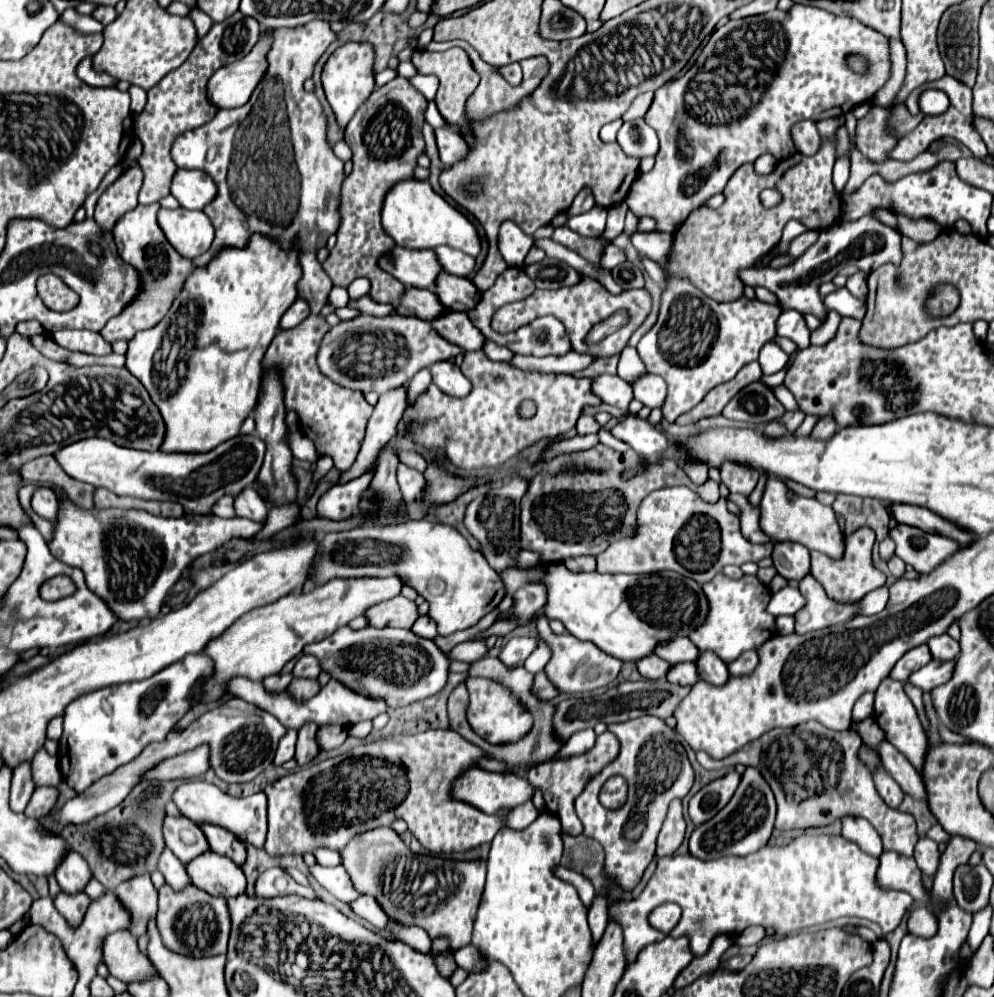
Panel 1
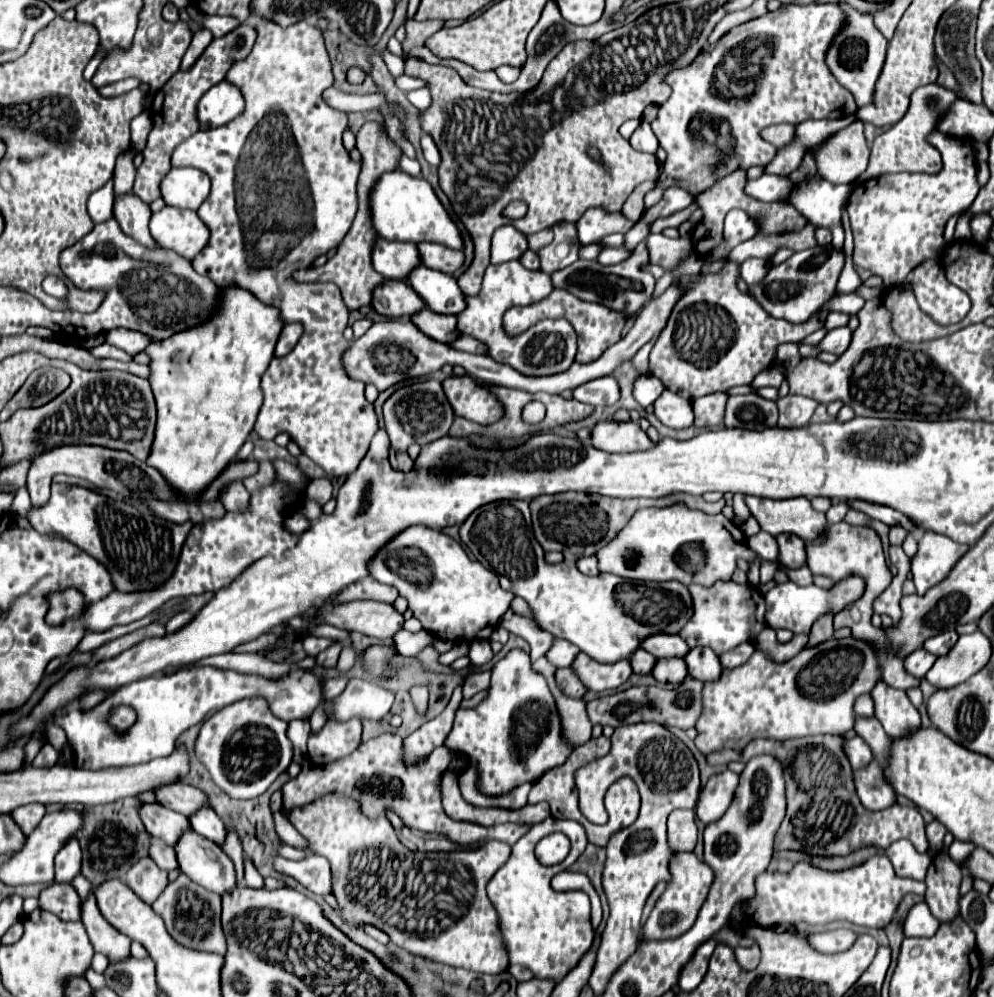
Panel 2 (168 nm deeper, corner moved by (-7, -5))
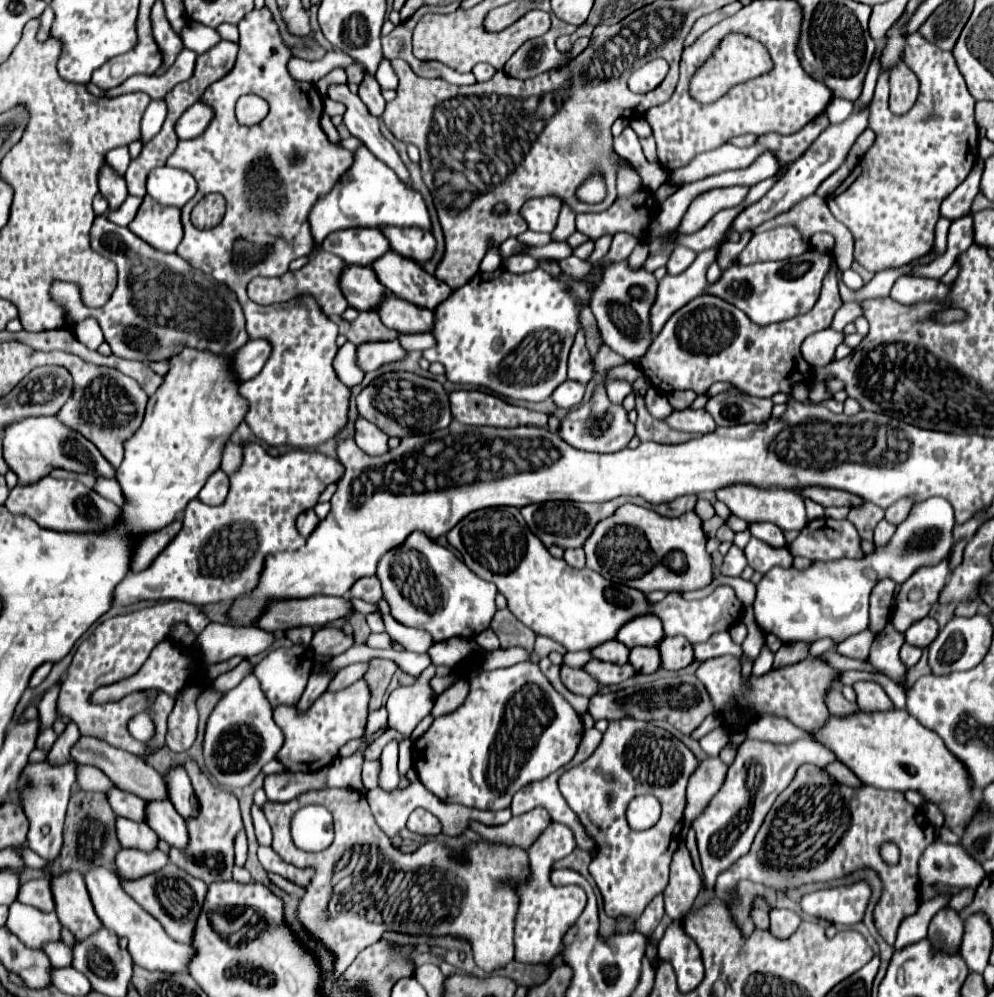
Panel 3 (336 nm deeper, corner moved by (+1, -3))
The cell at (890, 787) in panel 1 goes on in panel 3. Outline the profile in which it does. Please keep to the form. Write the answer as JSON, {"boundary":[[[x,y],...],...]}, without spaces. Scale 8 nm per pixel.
{"boundary":[[[828,763],[826,767],[826,773],[830,773],[830,777],[834,779],[834,781],[838,781],[838,783],[844,783],[844,785],[848,785],[848,787],[860,787],[862,783],[860,783],[860,779],[846,767],[846,765],[842,765],[842,763]]]}

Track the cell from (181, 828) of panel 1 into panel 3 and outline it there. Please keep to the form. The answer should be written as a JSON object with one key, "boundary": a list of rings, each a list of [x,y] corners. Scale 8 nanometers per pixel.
{"boundary":[[[112,787],[108,793],[108,803],[110,807],[114,809],[114,813],[118,817],[126,817],[126,819],[134,819],[134,821],[144,821],[144,807],[146,807],[146,801],[132,795],[132,793],[126,793],[126,791],[120,791],[116,787]]]}

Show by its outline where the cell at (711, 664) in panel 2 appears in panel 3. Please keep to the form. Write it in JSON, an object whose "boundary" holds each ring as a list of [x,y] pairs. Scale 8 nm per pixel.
{"boundary":[[[682,635],[664,637],[658,643],[658,651],[660,651],[660,665],[668,671],[680,671],[694,661],[692,645],[686,639],[682,639]]]}

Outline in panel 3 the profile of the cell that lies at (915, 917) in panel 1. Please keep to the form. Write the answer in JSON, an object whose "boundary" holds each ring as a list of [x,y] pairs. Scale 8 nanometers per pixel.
{"boundary":[[[940,894],[934,897],[930,903],[924,901],[924,903],[920,905],[920,909],[916,911],[914,917],[902,921],[902,925],[900,925],[900,929],[898,929],[898,939],[896,939],[894,949],[900,951],[900,949],[904,949],[904,947],[908,947],[908,945],[912,945],[912,943],[918,943],[918,941],[926,939],[930,919],[932,919],[940,909],[944,909],[946,903],[948,903],[951,898],[950,895]]]}

